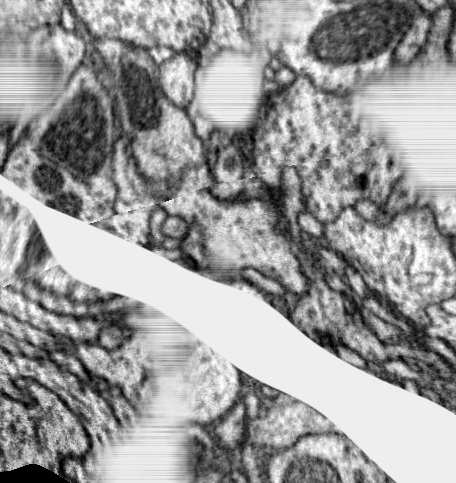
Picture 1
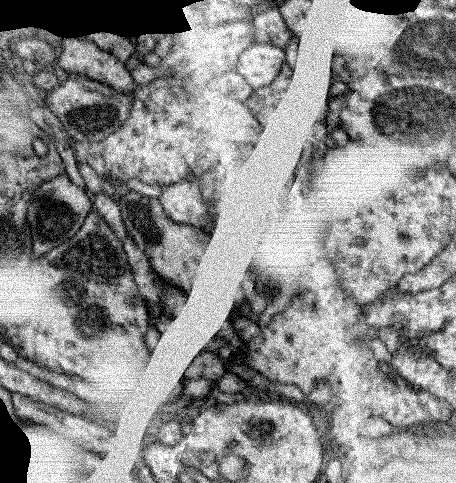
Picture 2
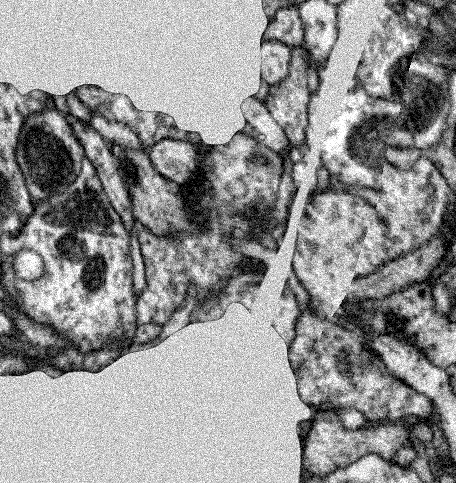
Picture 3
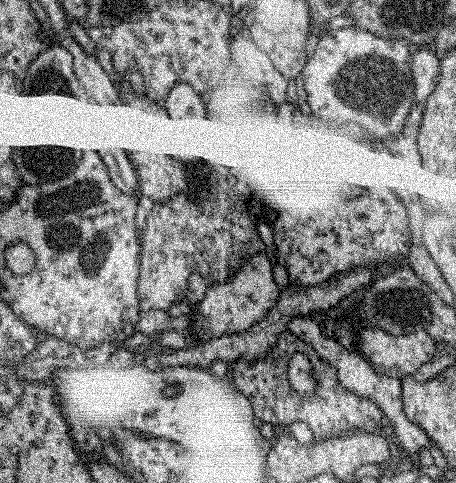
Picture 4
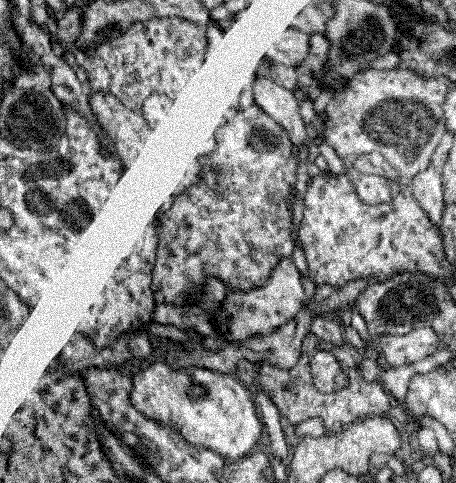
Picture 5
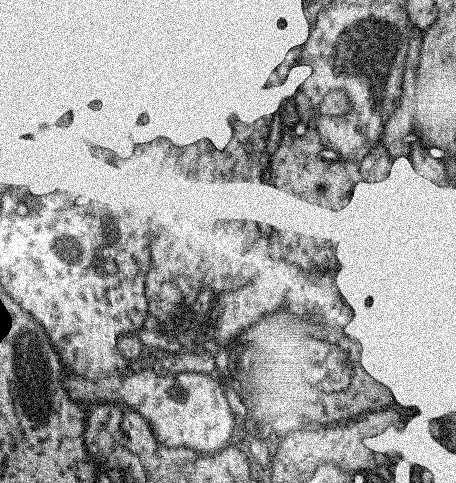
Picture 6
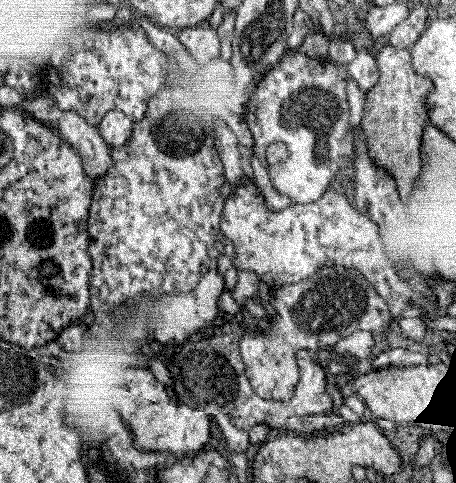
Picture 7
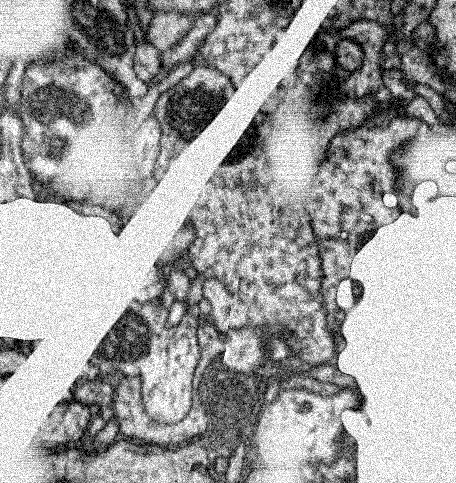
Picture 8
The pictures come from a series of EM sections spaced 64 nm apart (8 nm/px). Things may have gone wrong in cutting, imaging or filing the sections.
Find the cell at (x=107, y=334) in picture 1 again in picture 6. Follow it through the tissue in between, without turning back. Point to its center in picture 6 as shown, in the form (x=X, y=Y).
(x=130, y=346)

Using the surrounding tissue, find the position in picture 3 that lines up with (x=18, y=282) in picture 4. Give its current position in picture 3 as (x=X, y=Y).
(x=27, y=286)

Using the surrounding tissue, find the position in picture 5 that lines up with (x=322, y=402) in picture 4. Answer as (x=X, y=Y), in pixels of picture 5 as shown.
(x=338, y=397)

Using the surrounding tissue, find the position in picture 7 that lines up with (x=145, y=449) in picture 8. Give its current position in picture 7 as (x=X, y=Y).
(x=344, y=432)

